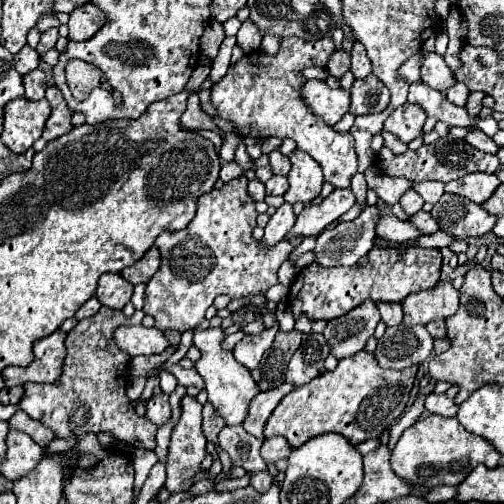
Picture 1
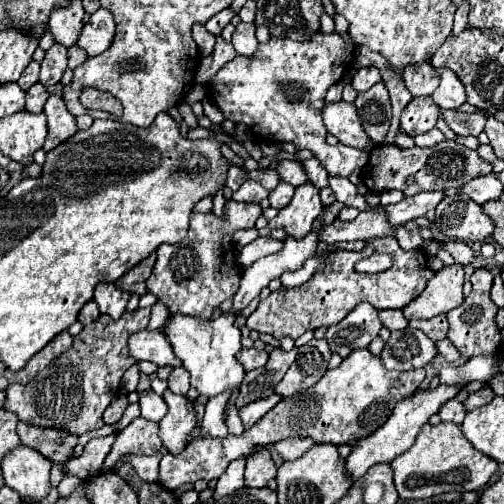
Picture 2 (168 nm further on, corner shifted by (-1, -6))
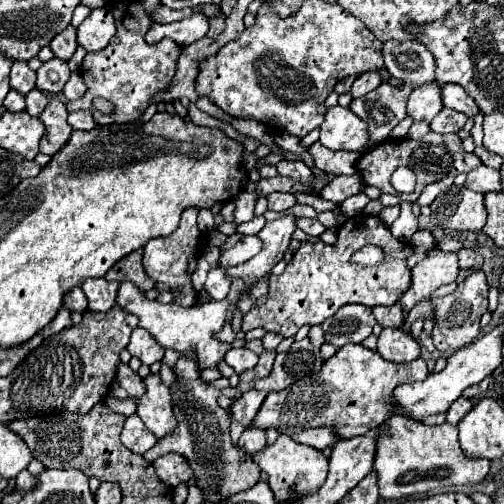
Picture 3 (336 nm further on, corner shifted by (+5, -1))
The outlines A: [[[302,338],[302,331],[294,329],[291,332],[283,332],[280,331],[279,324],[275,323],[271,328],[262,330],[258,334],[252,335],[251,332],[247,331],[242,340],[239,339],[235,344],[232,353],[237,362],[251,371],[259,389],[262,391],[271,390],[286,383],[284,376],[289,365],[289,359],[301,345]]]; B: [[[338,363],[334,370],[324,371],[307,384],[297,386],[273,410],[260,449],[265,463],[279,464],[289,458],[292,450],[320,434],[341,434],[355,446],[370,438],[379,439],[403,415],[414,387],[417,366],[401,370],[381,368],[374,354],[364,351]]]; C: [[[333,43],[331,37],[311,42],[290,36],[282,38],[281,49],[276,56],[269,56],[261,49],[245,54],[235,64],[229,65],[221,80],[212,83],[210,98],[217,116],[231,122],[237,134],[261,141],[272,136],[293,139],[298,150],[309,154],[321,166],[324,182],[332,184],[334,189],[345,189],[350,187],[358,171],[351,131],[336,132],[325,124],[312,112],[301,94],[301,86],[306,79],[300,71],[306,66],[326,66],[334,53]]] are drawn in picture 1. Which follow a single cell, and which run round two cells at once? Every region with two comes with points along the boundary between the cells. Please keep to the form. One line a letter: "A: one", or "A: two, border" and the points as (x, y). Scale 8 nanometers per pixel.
A: two, border (279, 330), (274, 335), (270, 347), (264, 352), (259, 364), (251, 371)
B: two, border (266, 439), (274, 435), (280, 435), (292, 449)
C: one

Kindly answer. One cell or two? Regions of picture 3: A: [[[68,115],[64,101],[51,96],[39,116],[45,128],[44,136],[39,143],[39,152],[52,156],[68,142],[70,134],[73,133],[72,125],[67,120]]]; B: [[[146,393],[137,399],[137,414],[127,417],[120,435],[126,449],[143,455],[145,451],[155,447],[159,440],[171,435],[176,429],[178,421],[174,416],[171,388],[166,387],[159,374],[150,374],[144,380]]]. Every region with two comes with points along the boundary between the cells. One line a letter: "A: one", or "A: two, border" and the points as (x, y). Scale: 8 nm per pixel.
A: one
B: two, border (137, 414), (143, 424), (159, 439)

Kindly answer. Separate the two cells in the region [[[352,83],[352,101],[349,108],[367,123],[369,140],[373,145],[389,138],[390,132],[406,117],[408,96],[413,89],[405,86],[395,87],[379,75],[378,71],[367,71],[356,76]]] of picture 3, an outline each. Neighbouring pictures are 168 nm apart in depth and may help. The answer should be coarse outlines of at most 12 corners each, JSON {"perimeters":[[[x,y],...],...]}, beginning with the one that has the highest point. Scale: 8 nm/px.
{"perimeters":[[[378,71],[356,76],[350,94],[362,97],[385,80]],[[384,81],[352,98],[373,145],[405,119],[412,90]]]}

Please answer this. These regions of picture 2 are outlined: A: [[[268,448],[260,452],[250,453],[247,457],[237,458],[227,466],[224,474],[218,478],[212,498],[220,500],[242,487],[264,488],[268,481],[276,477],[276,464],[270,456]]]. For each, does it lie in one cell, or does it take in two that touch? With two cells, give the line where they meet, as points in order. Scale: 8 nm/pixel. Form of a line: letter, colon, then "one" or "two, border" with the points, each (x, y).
A: two, border (245, 457), (243, 474), (245, 486)

